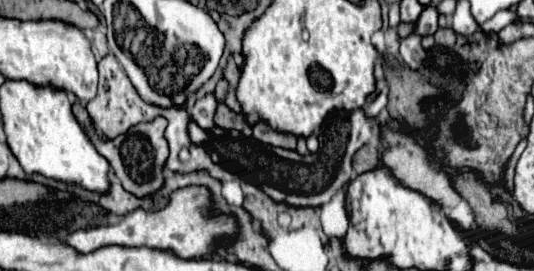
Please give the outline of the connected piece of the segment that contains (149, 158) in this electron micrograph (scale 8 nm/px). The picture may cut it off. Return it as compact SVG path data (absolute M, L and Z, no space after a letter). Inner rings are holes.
M74 103L72 113L74 113L76 121L82 125L82 129L86 131L86 135L90 137L90 141L94 143L94 147L98 149L98 153L106 157L106 161L114 169L114 175L120 179L120 183L126 191L130 191L136 197L146 197L162 187L162 183L164 183L162 167L164 167L166 157L168 157L168 143L164 139L164 127L166 127L164 117L156 117L154 121L136 125L134 133L124 133L124 135L118 135L116 139L104 139L102 135L96 133L92 119L90 119L84 105Z

